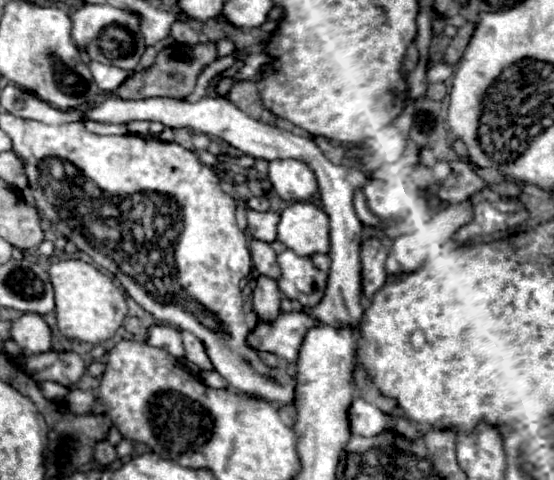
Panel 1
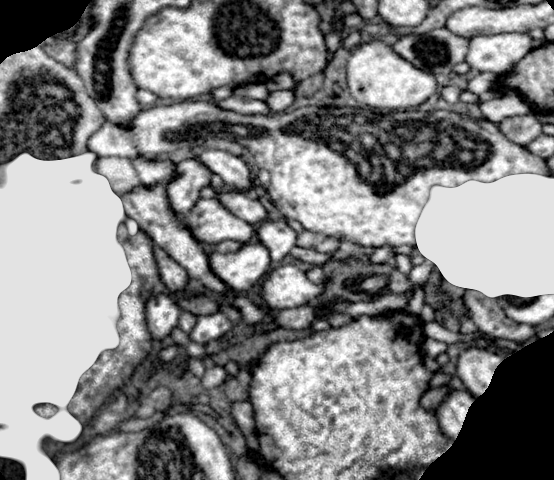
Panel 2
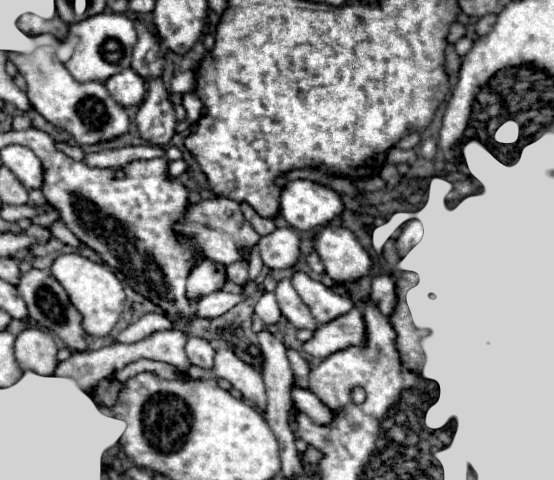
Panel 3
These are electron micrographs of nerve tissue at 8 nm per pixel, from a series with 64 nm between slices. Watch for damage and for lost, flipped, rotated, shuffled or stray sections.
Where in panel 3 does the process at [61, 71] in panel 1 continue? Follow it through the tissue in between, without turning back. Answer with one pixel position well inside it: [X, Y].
[83, 110]

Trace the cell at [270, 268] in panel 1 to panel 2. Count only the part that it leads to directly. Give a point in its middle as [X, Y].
[252, 211]

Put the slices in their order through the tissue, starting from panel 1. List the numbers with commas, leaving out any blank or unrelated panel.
1, 2, 3

